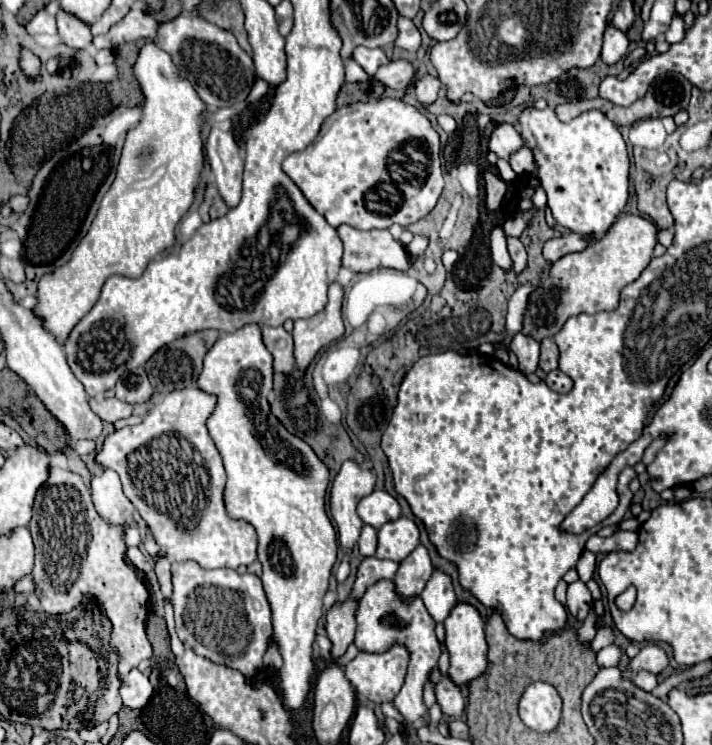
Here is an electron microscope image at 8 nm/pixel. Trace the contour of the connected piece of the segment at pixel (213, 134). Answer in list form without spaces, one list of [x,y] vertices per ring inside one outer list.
[[[212,127],[206,139],[206,155],[222,199],[230,207],[238,205],[242,197],[244,161],[238,155],[238,145],[234,141],[234,135],[230,131],[220,131],[218,127]]]

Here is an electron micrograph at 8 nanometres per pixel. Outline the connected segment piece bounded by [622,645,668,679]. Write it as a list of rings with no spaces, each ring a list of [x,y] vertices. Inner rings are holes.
[[[646,645],[640,649],[640,653],[636,657],[630,659],[628,667],[622,671],[622,677],[634,679],[634,673],[638,673],[638,669],[646,669],[648,673],[658,675],[664,671],[666,665],[668,665],[666,653],[658,645]]]

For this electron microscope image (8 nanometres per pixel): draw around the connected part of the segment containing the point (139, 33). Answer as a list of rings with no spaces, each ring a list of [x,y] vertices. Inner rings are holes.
[[[134,5],[130,13],[118,21],[108,33],[94,37],[94,49],[114,49],[122,43],[136,39],[154,39],[158,21],[142,11],[142,5]]]

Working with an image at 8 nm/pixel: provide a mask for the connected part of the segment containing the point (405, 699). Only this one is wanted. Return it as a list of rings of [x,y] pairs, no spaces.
[[[380,581],[366,589],[364,597],[358,601],[358,617],[356,617],[356,647],[368,653],[380,653],[390,649],[394,643],[402,643],[410,651],[410,663],[406,673],[406,683],[402,685],[400,695],[394,699],[394,707],[404,715],[408,727],[422,727],[428,723],[428,709],[422,701],[422,689],[428,681],[430,671],[436,667],[440,659],[440,645],[434,633],[436,623],[428,615],[420,597],[402,603],[394,593],[392,581]]]

